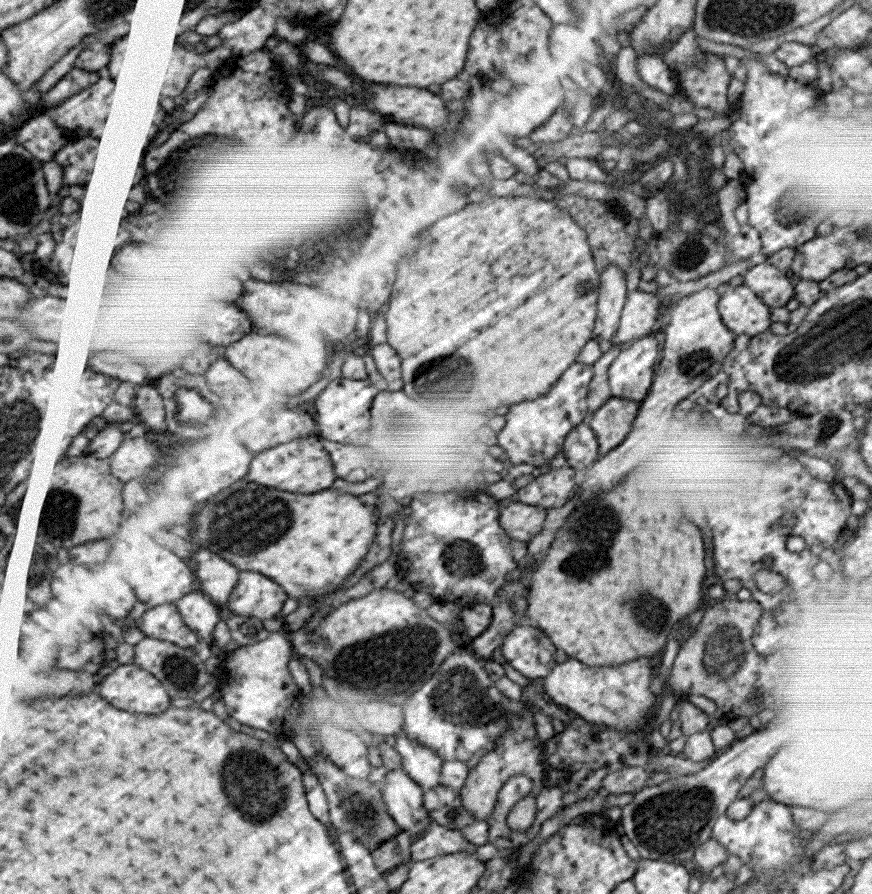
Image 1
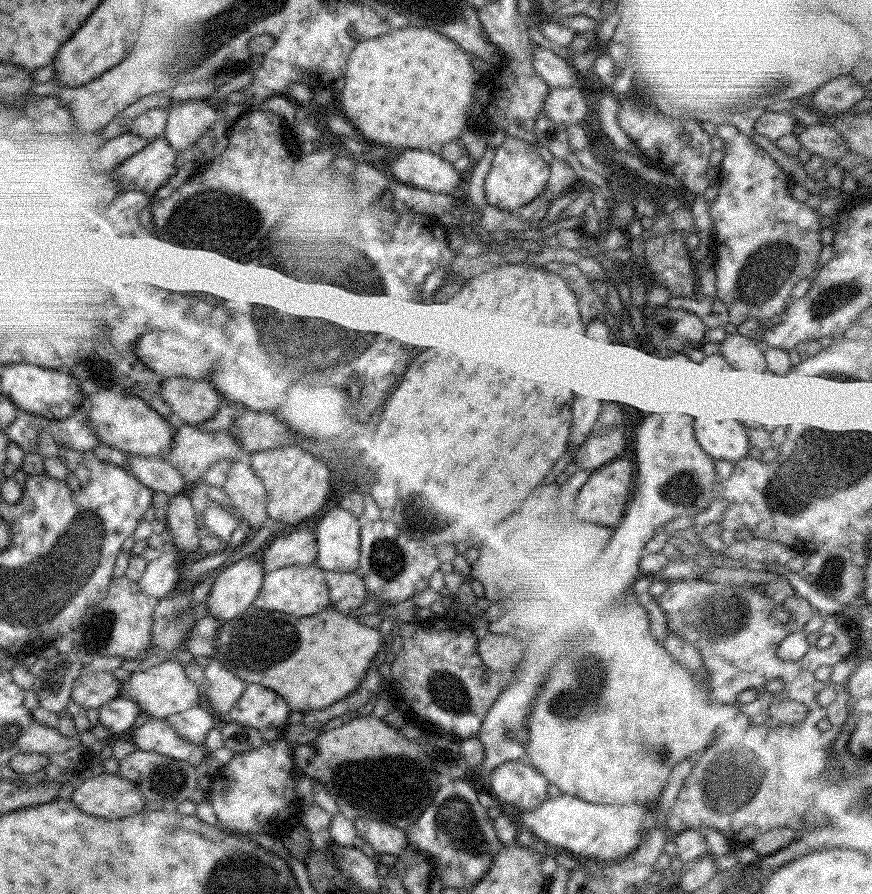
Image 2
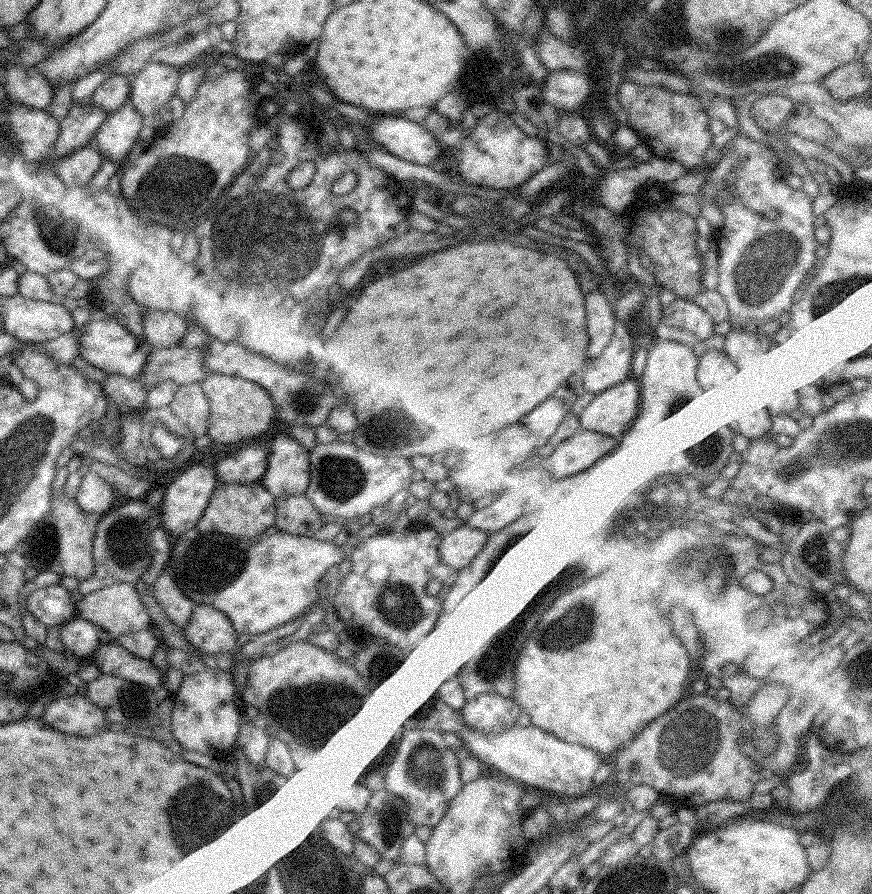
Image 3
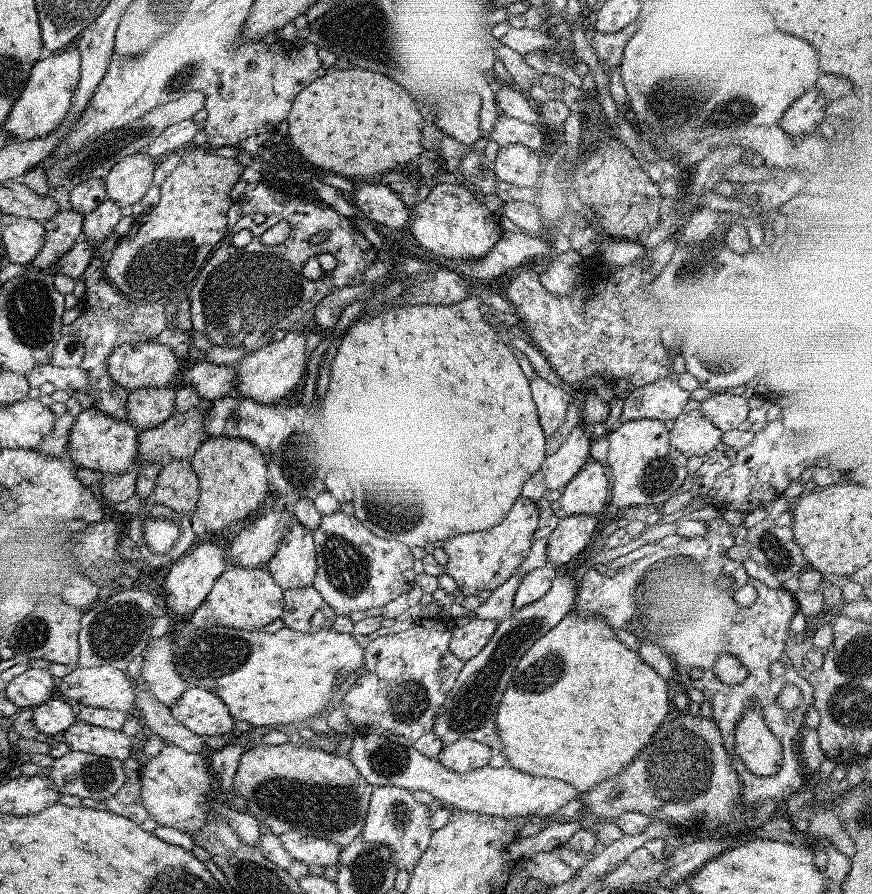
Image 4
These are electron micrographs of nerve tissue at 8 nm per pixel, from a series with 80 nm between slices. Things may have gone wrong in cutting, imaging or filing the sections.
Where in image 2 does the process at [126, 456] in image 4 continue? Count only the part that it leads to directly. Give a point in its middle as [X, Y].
[126, 423]

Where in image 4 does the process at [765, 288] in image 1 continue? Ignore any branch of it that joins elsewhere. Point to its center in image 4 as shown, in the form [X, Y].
[728, 411]

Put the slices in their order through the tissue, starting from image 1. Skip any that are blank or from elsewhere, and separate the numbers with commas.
1, 2, 3, 4

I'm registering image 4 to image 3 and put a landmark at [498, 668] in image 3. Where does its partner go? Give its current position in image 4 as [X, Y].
[472, 717]

